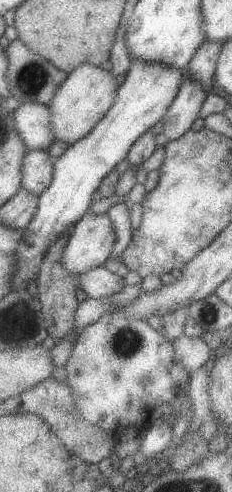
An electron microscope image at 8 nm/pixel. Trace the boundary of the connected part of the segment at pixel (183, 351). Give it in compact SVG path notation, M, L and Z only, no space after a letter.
M184 333L168 341L171 343L175 362L187 372L200 369L212 352L200 338L189 338Z

